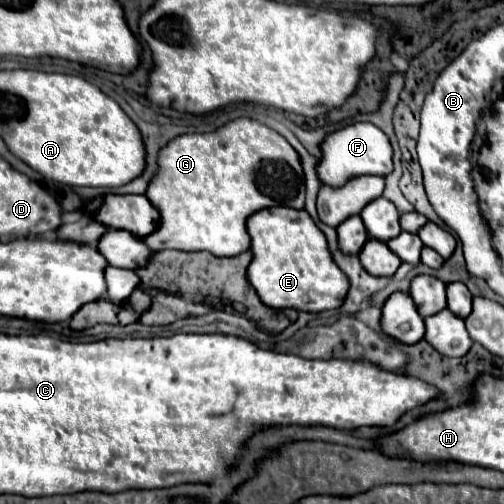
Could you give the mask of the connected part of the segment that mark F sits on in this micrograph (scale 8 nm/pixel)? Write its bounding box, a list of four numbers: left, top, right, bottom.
[317,122,393,188]

